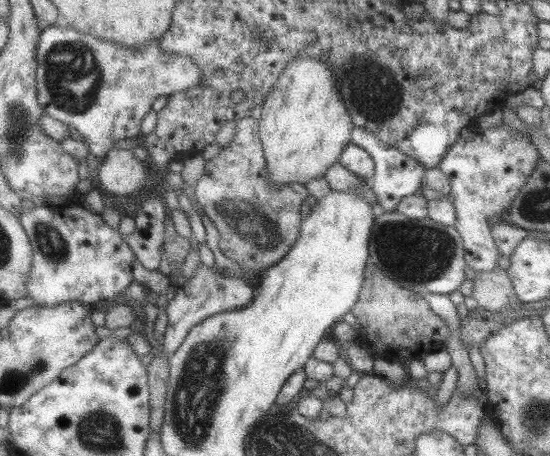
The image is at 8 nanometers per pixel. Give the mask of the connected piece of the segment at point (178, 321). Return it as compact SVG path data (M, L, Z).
M199 263L197 270L187 281L180 281L173 295L173 299L167 303L167 325L158 349L162 356L169 357L185 339L187 332L197 323L215 313L231 312L243 308L253 300L255 289L248 285L243 278L225 278L219 275L213 267L207 267Z

